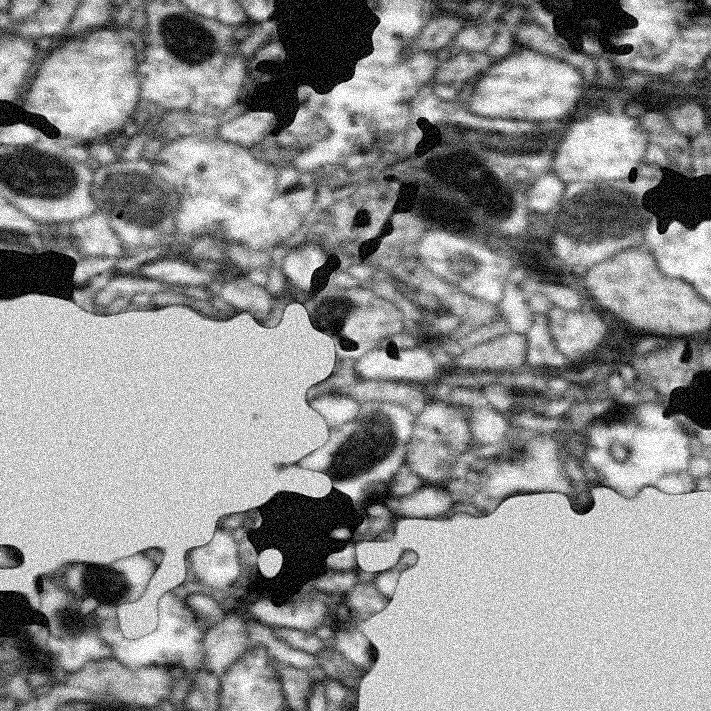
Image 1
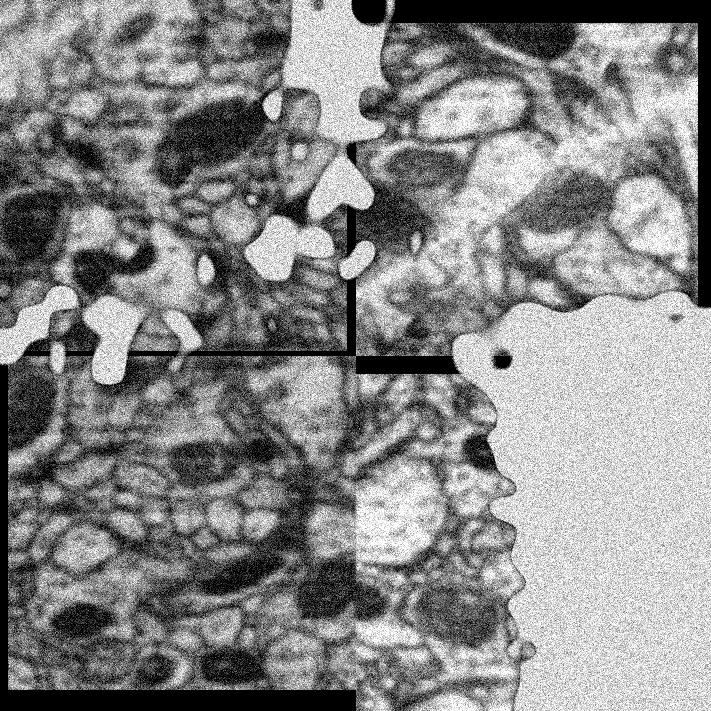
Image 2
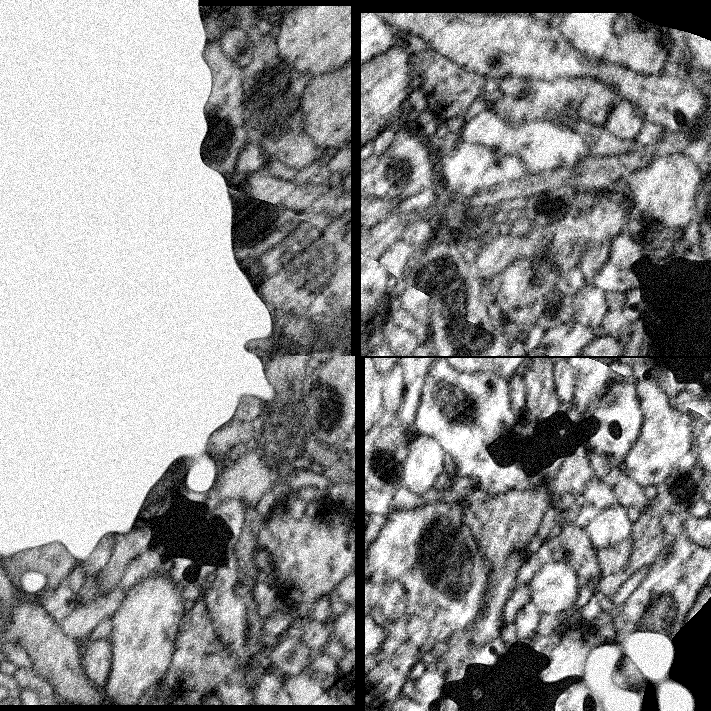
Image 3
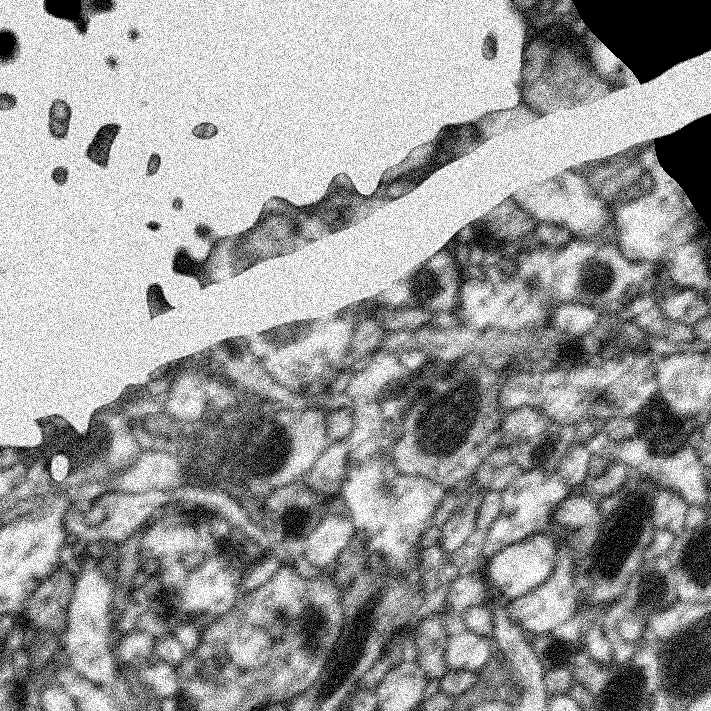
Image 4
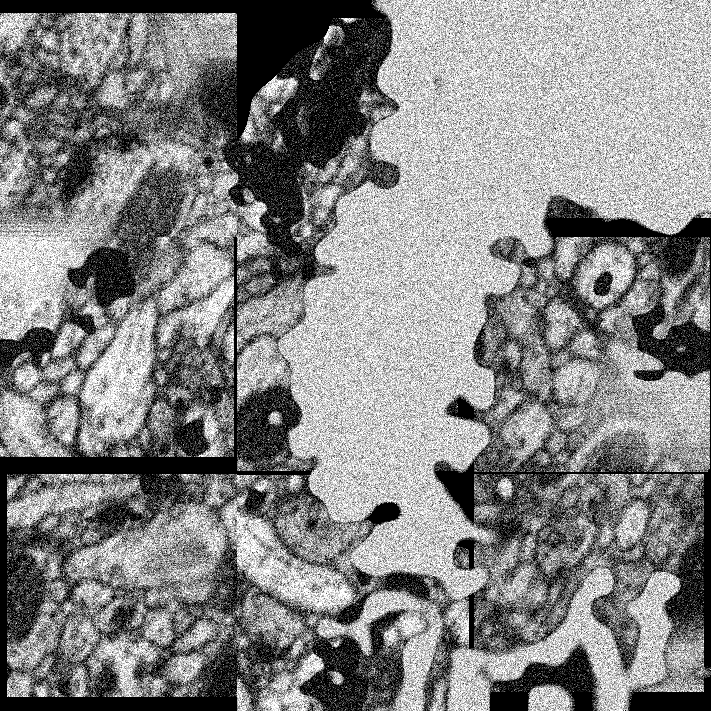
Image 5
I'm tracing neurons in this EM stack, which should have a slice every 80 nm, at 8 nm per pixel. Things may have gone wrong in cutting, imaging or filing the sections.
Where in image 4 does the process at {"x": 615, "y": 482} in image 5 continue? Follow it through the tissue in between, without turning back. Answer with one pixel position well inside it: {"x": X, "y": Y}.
{"x": 330, "y": 468}

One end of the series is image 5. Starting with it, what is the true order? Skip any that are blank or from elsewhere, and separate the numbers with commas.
5, 4, 3, 2, 1

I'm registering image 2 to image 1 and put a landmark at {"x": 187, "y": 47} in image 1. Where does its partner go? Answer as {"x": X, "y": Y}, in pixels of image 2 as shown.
{"x": 488, "y": 459}

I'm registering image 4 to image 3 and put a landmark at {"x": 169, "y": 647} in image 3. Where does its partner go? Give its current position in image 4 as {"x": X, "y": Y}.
{"x": 26, "y": 591}

